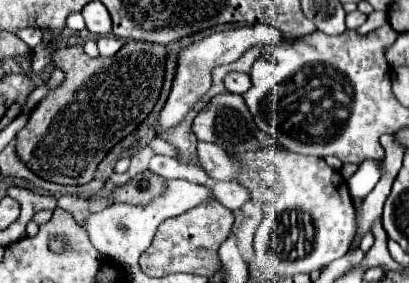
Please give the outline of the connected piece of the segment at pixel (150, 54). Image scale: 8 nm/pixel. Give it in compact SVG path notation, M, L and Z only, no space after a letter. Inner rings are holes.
M128 41L114 57L88 57L80 45L56 49L52 65L64 71L64 81L32 109L28 123L16 135L18 159L40 179L60 185L92 181L98 163L154 109L166 71L166 45Z

